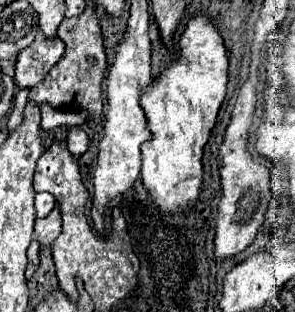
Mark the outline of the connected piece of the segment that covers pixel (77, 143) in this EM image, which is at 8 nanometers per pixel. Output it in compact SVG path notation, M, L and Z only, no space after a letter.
M71 127L67 131L67 147L75 157L81 157L87 151L87 145L89 145L87 133L81 127Z

